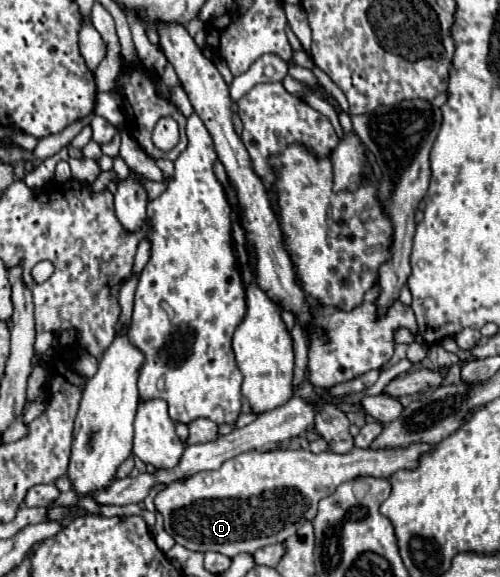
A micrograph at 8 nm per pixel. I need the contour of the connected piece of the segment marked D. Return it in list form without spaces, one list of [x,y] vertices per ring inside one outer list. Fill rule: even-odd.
[[[409,445],[407,449],[381,449],[381,451],[353,449],[347,455],[337,455],[331,451],[315,455],[309,449],[247,451],[233,459],[227,459],[215,471],[203,471],[181,481],[173,481],[155,495],[153,503],[155,509],[163,515],[165,531],[175,539],[175,543],[187,547],[189,551],[199,551],[199,553],[217,551],[231,559],[239,553],[253,555],[255,549],[283,543],[299,529],[299,525],[311,521],[317,513],[319,499],[327,497],[327,493],[333,493],[341,483],[363,475],[389,477],[399,469],[413,469],[419,461],[419,453],[423,453],[423,449],[429,447],[431,445]]]

